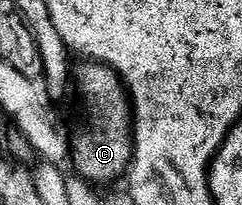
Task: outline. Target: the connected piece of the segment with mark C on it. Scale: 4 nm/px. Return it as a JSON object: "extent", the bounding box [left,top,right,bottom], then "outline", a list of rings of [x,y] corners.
{"extent":[71,59,133,183],"outline":[[[88,59],[80,62],[82,65],[75,69],[75,89],[81,96],[81,105],[89,116],[89,130],[81,133],[71,141],[71,165],[77,168],[76,176],[88,183],[95,181],[117,181],[129,172],[133,161],[133,102],[129,99],[129,91],[125,88],[121,77],[115,70],[97,61]]]}

